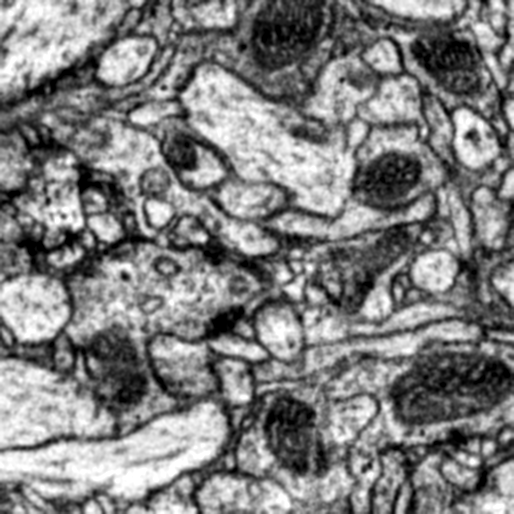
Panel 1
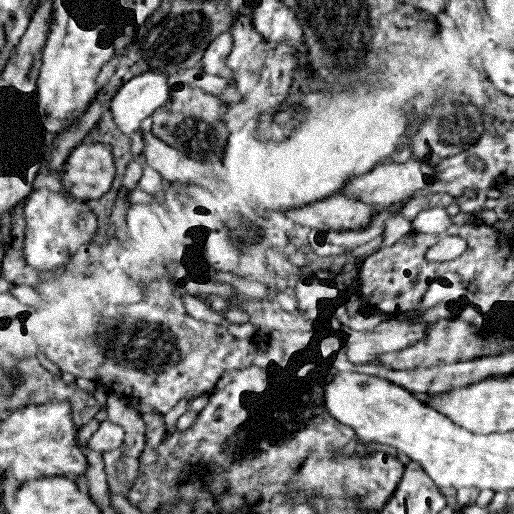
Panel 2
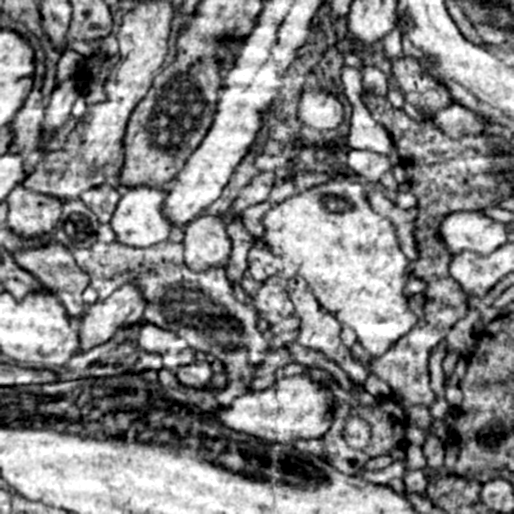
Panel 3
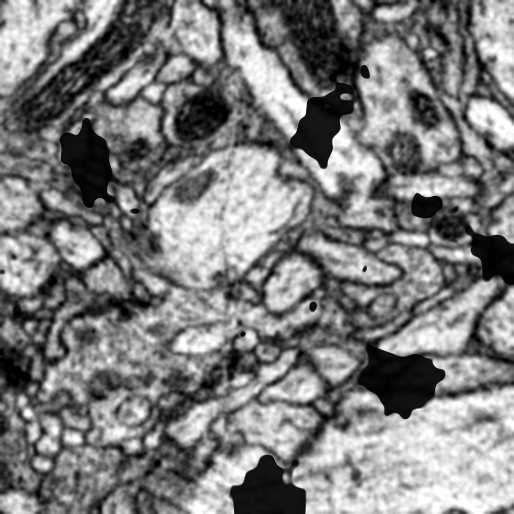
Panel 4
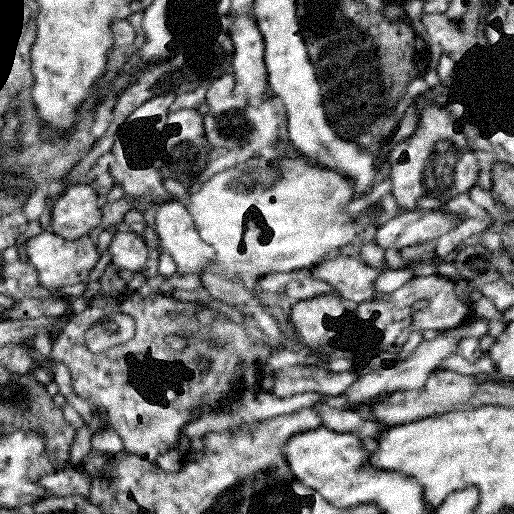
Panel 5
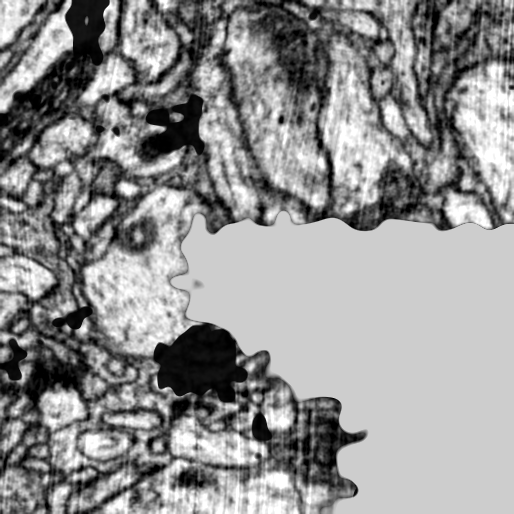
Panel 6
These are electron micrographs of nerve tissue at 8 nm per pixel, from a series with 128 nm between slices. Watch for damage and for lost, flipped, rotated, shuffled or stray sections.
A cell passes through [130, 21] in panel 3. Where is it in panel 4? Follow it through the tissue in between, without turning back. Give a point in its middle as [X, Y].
[406, 124]

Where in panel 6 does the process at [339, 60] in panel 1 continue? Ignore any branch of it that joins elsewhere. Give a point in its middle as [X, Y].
[147, 42]

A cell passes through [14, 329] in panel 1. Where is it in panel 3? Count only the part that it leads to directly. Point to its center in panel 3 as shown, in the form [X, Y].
[32, 330]

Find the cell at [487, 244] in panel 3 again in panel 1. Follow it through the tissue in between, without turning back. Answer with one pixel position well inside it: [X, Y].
[433, 272]

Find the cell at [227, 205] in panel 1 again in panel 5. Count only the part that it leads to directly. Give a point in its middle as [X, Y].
[404, 229]

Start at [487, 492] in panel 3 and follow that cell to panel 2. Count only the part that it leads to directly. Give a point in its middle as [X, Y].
[109, 437]

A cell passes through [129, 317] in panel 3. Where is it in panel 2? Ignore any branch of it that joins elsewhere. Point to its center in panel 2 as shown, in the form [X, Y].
[334, 213]

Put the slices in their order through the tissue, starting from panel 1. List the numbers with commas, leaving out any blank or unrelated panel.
1, 2, 5, 4, 6, 3

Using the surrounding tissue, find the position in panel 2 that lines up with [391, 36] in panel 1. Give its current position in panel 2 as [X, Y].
[223, 19]

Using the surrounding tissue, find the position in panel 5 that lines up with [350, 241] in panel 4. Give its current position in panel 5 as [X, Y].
[382, 276]

